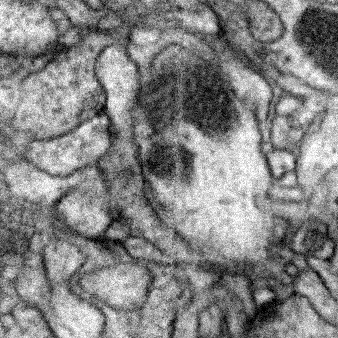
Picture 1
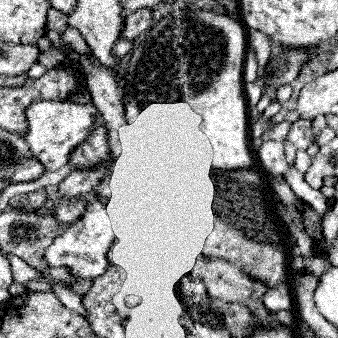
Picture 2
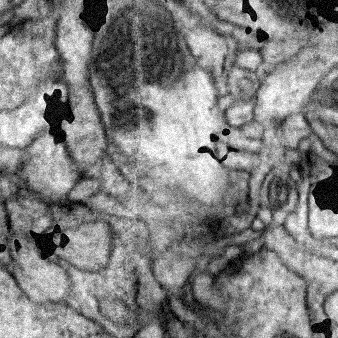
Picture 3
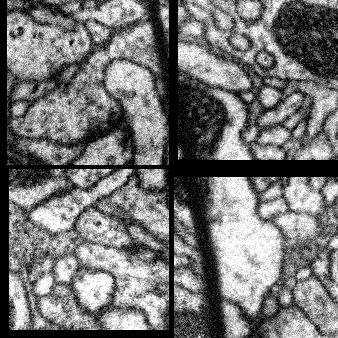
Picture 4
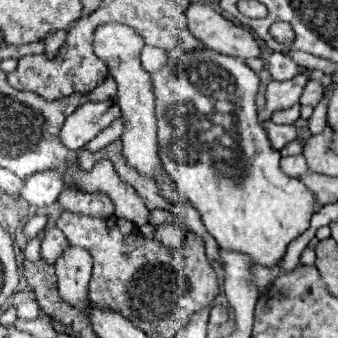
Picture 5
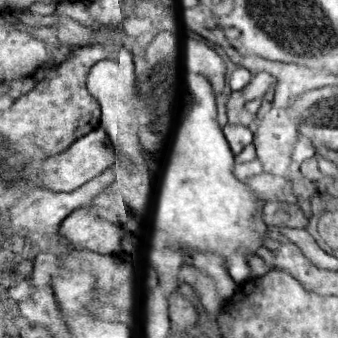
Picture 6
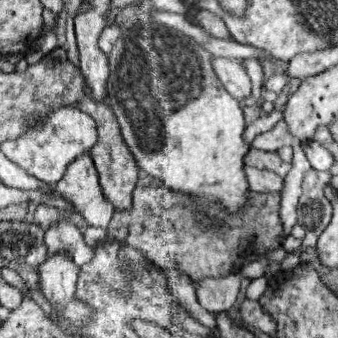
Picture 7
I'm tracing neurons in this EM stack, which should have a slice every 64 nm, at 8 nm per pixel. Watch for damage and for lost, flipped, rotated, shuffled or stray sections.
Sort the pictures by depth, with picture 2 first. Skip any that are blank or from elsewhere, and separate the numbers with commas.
2, 7, 3, 1, 6, 4, 5

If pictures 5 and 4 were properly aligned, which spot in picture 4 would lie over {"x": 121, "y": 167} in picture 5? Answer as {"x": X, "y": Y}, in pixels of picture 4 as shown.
{"x": 134, "y": 205}

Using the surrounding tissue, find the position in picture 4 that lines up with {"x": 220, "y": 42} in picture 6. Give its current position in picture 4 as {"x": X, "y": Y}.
{"x": 252, "y": 63}

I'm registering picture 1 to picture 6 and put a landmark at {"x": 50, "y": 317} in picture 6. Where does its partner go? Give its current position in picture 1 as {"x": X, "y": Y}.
{"x": 41, "y": 298}

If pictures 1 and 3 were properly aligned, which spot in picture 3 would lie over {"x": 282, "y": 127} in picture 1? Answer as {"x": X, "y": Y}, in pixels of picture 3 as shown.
{"x": 239, "y": 79}

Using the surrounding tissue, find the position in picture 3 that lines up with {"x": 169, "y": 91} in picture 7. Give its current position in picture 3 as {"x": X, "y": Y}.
{"x": 146, "y": 63}

